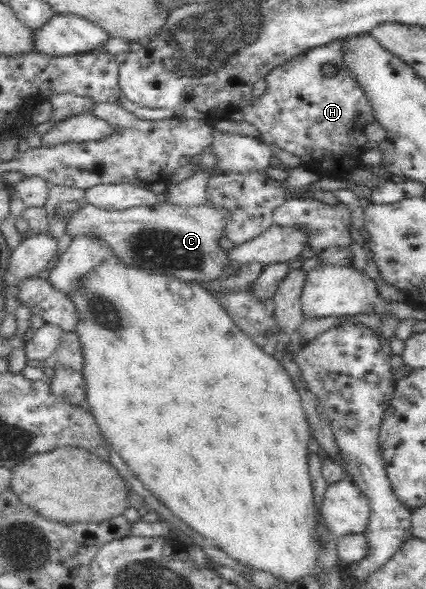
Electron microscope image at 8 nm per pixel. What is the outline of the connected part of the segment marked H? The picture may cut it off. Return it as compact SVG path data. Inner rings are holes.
M339 38L325 46L306 50L305 53L283 62L282 65L275 66L263 77L266 84L265 92L241 110L243 120L255 127L259 132L257 138L267 146L271 146L274 150L287 150L298 156L302 166L315 170L319 178L327 177L335 180L347 178L353 170L360 167L362 148L369 141L366 137L366 126L376 120L368 96L341 58L344 54L343 46L344 39ZM322 64L336 64L338 68L336 75L331 78L325 77L321 72Z

